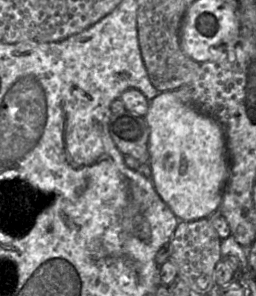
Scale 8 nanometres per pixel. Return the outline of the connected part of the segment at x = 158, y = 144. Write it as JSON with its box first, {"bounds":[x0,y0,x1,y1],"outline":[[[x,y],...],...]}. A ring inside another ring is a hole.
{"bounds":[144,88,229,221],"outline":[[[189,88],[159,92],[144,116],[150,128],[148,149],[151,181],[162,200],[180,221],[208,219],[219,211],[229,175],[222,126],[189,101]]]}

